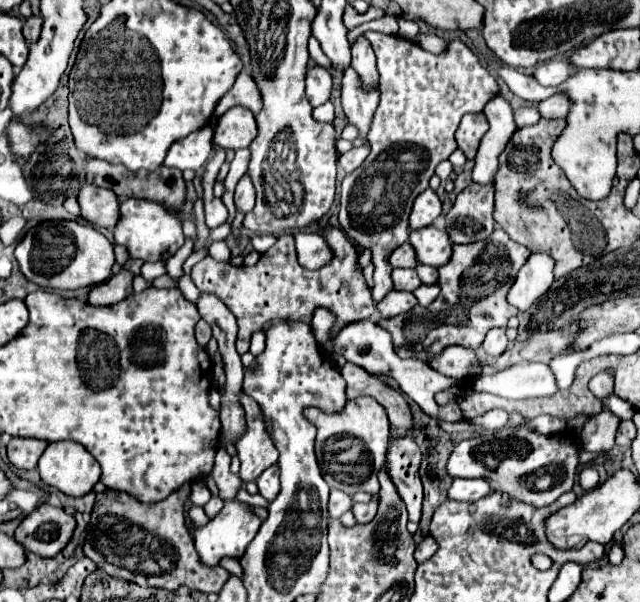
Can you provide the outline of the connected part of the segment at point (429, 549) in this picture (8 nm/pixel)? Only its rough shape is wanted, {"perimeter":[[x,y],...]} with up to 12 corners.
{"perimeter":[[431,537],[417,545],[415,561],[427,561],[435,551],[437,545]]}

